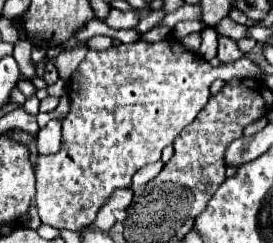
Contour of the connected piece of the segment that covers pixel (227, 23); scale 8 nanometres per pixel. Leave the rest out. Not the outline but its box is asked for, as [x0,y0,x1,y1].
[215,17,247,41]

